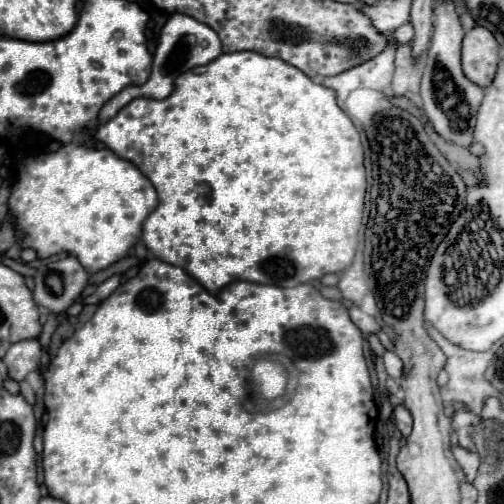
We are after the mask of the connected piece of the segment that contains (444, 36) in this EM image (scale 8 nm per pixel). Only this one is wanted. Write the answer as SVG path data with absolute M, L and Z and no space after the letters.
M437 1L435 19L433 19L433 39L425 59L425 71L421 79L421 97L423 97L423 111L433 123L435 131L461 147L467 147L473 141L473 127L475 127L475 113L483 99L483 89L471 83L461 71L461 39L463 29L459 17L455 15L453 3Z

